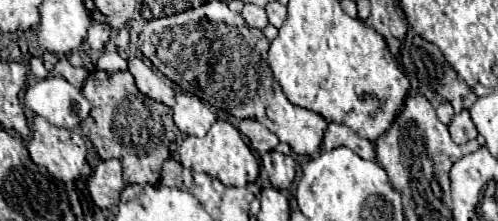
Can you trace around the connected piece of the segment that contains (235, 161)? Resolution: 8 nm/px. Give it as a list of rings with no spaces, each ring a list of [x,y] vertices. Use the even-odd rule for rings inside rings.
[[[215,121],[203,139],[197,139],[197,137],[183,139],[183,143],[179,147],[179,159],[181,159],[183,167],[197,171],[197,173],[209,173],[209,175],[225,181],[227,185],[235,185],[235,187],[253,183],[259,175],[259,163],[257,163],[255,155],[241,139],[241,133],[227,121]]]

